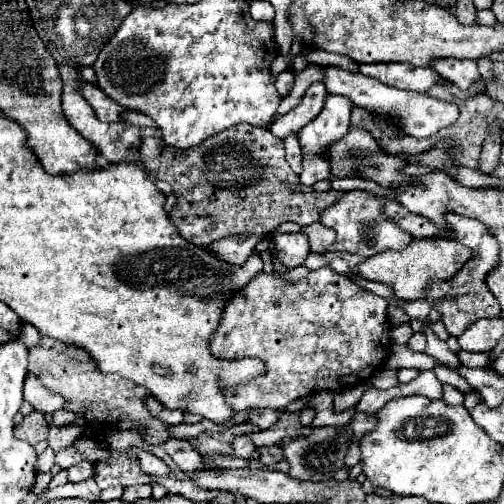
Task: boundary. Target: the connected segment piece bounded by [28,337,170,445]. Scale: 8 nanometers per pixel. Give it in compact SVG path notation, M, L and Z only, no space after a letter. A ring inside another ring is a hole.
M42 337L40 343L32 349L28 349L28 369L30 373L34 373L36 377L42 379L44 387L48 387L54 393L60 393L68 399L68 409L74 411L80 419L80 425L84 427L96 427L98 423L92 421L102 421L102 419L110 419L108 423L108 431L110 429L134 429L134 423L144 423L148 429L140 431L140 435L150 443L150 445L160 445L166 439L170 439L168 435L168 425L158 421L156 417L152 417L148 413L148 409L144 407L142 399L146 395L150 395L144 387L136 385L130 379L124 379L120 375L104 375L100 371L96 371L96 365L92 363L92 359L88 359L86 351L80 351L80 347L72 347L72 345L64 345L56 339L48 339ZM116 417L124 417L122 423L116 423Z

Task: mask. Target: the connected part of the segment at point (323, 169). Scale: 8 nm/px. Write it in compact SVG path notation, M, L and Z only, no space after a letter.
M328 93L324 107L316 119L300 129L300 141L304 147L304 169L300 173L300 183L314 185L320 179L332 179L330 167L322 157L328 143L334 143L350 127L352 103L344 103L340 95Z

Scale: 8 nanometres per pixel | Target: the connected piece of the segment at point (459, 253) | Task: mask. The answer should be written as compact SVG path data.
M412 237L408 247L402 251L382 251L382 253L376 253L376 255L364 259L362 263L358 263L358 273L364 279L380 281L380 283L392 287L396 297L410 301L410 299L422 299L424 289L432 279L452 277L470 257L472 257L472 251L456 239L446 239L446 237L418 239L418 237Z

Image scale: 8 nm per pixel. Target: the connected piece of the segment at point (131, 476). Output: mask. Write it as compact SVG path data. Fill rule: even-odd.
M112 453L108 461L96 463L96 481L102 489L110 485L136 485L136 483L152 483L150 475L142 473L138 467L138 457L134 453Z

